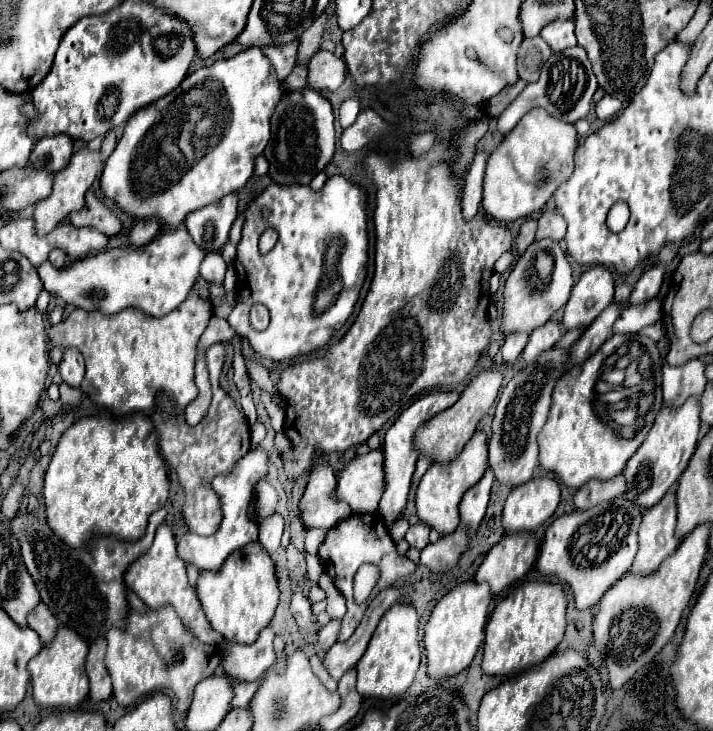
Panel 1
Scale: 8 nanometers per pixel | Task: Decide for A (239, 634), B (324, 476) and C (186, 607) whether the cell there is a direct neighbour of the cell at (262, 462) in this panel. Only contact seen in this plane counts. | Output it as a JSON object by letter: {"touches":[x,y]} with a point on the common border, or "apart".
{"A":{"touches":[228,556]},"B":"apart","C":{"touches":[177,551]}}

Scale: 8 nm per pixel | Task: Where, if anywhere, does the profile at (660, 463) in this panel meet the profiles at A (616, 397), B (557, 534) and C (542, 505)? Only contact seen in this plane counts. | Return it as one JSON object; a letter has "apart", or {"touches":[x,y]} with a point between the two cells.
{"A":{"touches":[644,438]},"B":{"touches":[633,503]},"C":"apart"}

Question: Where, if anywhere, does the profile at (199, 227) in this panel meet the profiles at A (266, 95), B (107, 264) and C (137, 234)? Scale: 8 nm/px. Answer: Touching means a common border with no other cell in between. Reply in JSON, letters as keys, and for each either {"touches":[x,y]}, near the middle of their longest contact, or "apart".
{"A":{"touches":[207,205]},"B":{"touches":[193,238]},"C":"apart"}

